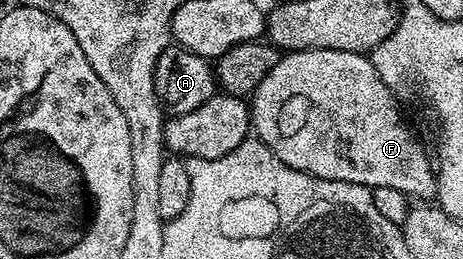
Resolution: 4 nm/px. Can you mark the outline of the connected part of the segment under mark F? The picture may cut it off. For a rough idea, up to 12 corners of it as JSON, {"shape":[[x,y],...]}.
{"shape":[[279,56],[252,133],[320,179],[430,203],[432,157],[369,56]]}

